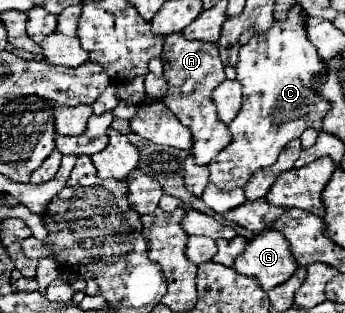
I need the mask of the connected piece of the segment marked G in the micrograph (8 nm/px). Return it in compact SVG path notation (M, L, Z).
M267 229L247 243L245 251L235 259L233 269L241 275L255 277L261 289L269 291L275 285L281 285L281 281L287 281L297 269L297 263L289 253L285 237L275 229Z

